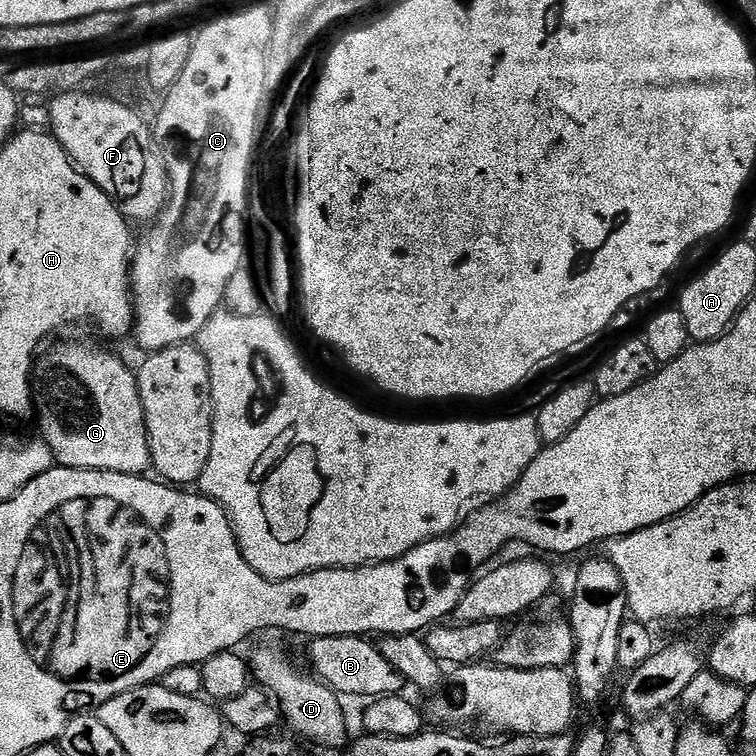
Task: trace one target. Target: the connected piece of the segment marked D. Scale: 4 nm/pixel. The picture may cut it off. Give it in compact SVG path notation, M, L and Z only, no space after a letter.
M262 646L250 656L250 668L255 681L277 697L281 717L296 733L315 740L332 750L343 751L350 742L348 722L342 708L341 697L315 675L301 670L282 650Z

